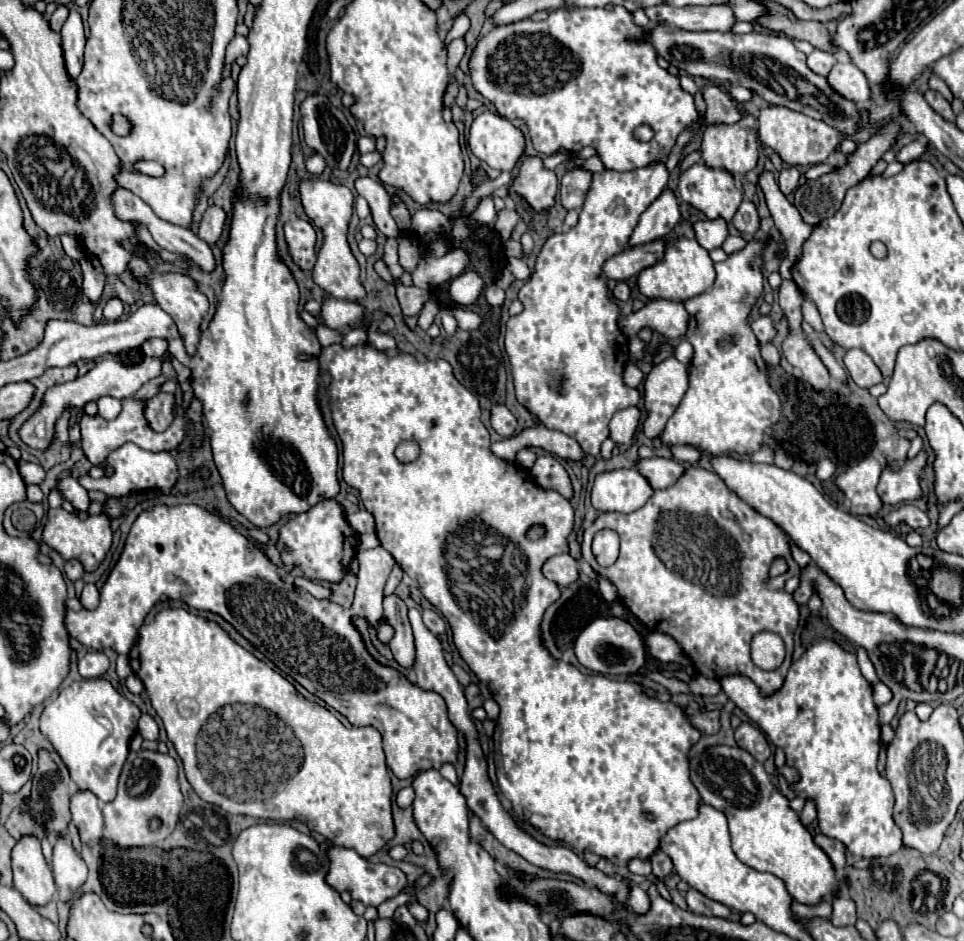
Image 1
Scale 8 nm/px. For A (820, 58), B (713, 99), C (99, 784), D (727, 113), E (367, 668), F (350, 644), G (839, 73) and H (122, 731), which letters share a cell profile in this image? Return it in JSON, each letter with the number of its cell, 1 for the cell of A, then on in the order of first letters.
{"A":1,"B":2,"C":3,"D":2,"E":4,"F":4,"G":5,"H":3}

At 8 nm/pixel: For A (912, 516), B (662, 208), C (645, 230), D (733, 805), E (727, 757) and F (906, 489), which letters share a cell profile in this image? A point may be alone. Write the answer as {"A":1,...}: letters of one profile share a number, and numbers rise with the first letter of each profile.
{"A":1,"B":2,"C":2,"D":3,"E":3,"F":4}

